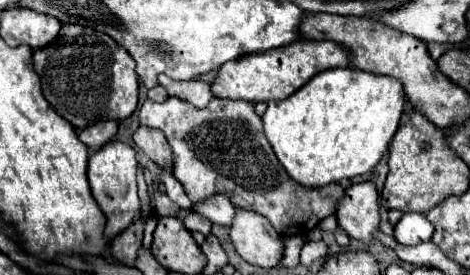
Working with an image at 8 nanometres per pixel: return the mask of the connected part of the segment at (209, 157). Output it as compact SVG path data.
M169 97L163 103L145 99L139 109L139 121L165 133L173 149L173 173L195 203L215 193L227 193L233 205L267 217L279 235L307 235L321 219L337 211L343 195L341 185L307 189L289 179L263 135L261 117L249 101L213 99L201 111L179 97Z

